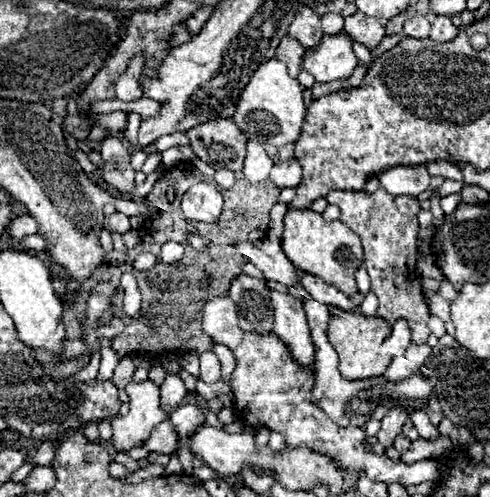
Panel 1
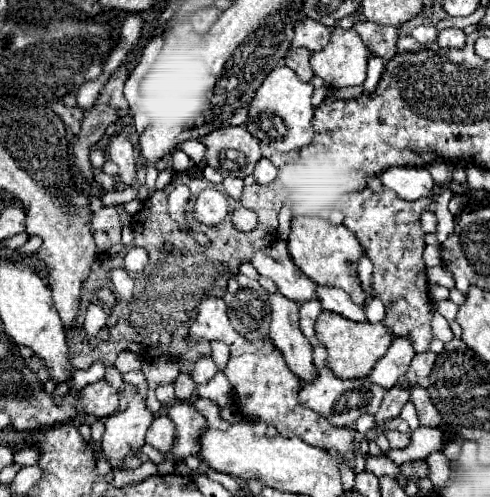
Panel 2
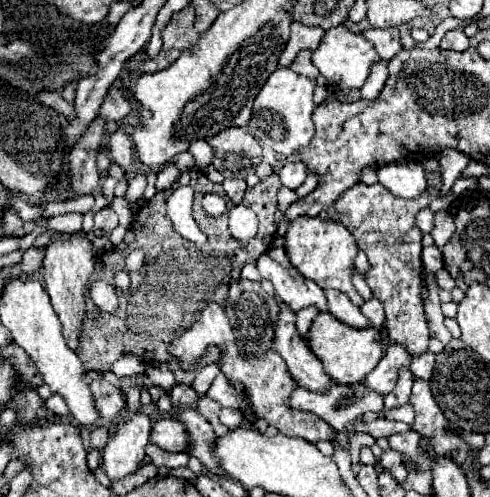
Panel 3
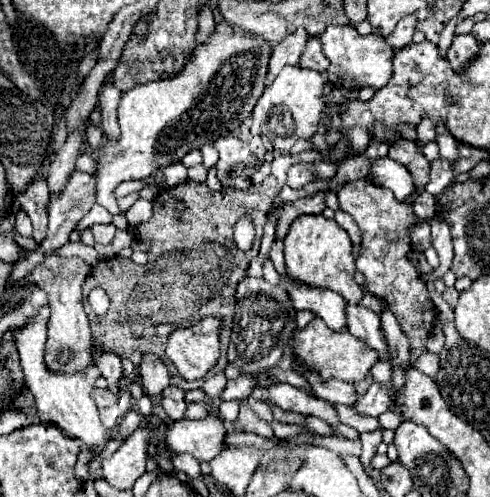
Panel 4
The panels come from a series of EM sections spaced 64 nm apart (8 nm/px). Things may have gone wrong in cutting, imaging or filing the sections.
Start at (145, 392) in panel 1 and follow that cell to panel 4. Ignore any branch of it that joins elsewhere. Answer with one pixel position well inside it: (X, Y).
(130, 461)

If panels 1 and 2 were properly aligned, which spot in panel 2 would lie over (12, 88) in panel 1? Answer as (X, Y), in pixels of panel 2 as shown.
(19, 93)

